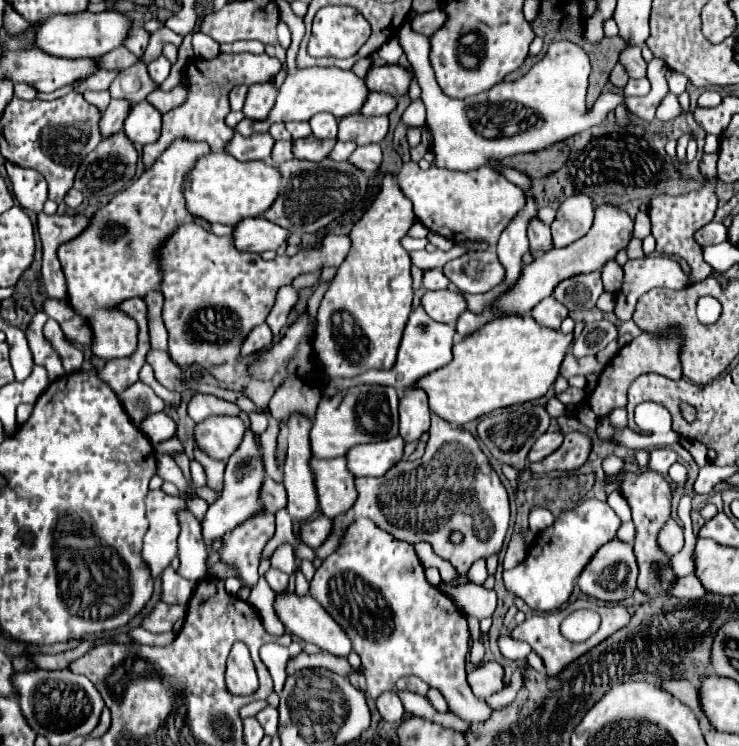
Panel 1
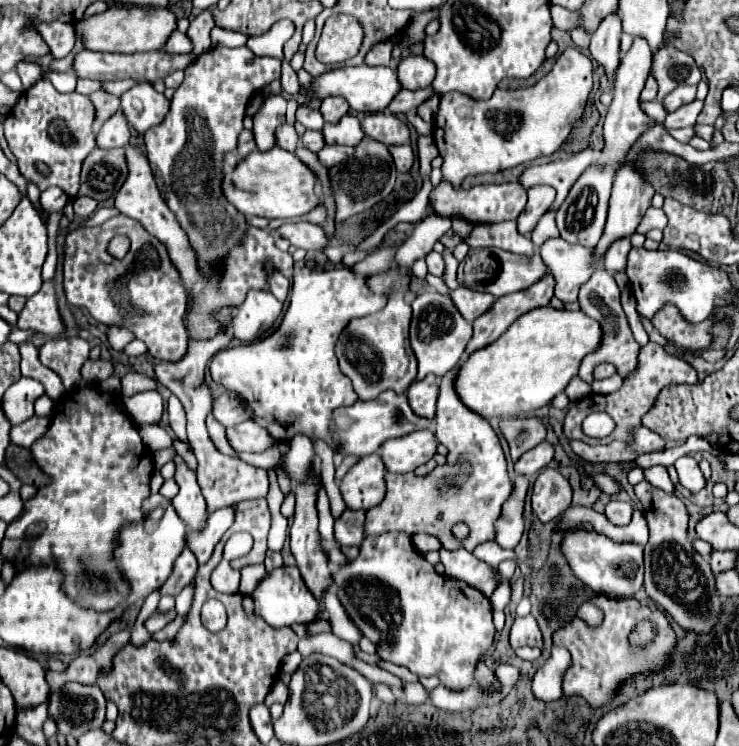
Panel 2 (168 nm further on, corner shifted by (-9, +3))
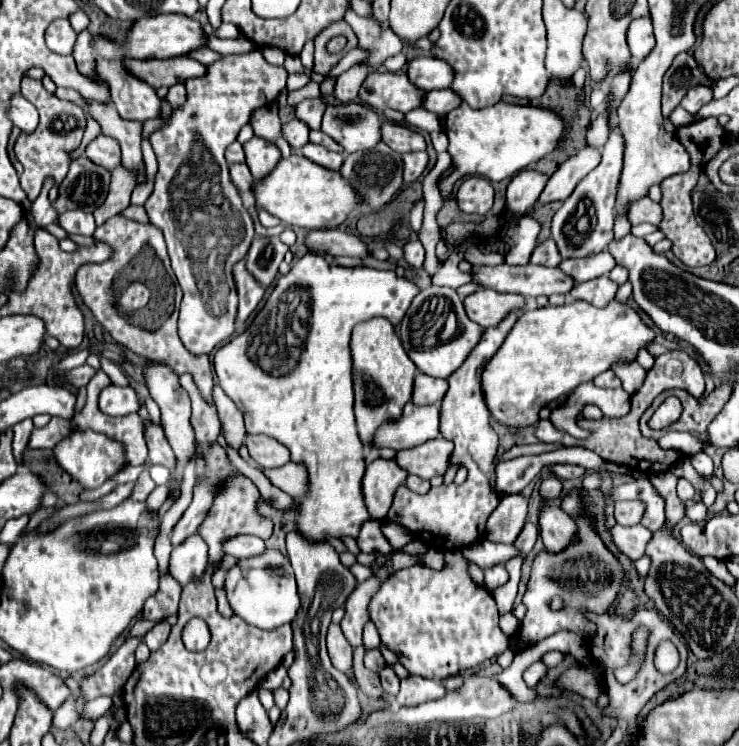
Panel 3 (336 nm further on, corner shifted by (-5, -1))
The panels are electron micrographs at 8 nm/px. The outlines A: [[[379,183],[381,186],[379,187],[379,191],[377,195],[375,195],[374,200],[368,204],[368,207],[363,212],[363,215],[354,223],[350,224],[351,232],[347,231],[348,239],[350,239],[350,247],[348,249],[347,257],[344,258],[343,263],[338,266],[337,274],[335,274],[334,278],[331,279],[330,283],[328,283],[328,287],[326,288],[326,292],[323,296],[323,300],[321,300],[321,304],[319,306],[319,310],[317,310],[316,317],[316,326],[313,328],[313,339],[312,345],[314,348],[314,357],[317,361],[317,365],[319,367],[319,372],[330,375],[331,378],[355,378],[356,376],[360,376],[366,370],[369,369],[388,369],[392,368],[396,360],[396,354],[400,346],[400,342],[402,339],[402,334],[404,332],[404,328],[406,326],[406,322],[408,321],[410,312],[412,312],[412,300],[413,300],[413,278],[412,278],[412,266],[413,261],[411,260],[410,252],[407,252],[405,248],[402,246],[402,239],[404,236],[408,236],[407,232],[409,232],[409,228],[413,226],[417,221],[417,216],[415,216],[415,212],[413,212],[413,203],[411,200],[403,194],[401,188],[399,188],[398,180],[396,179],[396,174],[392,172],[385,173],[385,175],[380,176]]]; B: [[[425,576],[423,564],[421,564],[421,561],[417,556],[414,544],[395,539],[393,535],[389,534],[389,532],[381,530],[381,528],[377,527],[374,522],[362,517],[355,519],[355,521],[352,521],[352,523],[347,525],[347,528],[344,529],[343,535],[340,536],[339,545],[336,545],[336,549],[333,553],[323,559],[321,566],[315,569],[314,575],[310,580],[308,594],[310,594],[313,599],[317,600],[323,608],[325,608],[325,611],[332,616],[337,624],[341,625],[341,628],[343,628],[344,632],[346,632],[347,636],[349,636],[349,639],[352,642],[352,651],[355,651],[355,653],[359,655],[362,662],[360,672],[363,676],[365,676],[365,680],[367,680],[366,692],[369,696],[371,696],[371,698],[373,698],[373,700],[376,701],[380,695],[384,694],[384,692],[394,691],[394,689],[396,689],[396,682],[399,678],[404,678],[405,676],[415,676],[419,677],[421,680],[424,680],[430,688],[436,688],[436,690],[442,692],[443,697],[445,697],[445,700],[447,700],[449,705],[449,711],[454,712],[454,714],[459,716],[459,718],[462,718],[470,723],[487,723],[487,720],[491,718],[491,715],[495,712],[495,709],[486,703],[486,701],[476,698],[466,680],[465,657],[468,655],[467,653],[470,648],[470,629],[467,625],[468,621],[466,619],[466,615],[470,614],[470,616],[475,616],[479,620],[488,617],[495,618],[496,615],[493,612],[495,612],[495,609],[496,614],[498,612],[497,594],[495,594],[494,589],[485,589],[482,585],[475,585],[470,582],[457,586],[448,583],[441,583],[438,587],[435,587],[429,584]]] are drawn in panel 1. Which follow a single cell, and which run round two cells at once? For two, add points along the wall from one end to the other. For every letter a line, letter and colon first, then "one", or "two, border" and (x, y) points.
A: one
B: two, border (437, 589), (442, 591), (465, 615)

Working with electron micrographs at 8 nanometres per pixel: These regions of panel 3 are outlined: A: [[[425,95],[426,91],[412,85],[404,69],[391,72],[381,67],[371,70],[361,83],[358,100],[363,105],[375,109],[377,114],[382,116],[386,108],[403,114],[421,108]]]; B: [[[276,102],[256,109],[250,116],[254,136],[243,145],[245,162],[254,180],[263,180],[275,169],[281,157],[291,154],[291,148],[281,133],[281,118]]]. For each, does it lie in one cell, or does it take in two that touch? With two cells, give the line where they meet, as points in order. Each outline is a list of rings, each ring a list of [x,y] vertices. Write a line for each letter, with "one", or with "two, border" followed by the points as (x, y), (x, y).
A: one
B: two, border (254, 135), (256, 134), (273, 141), (282, 156)

